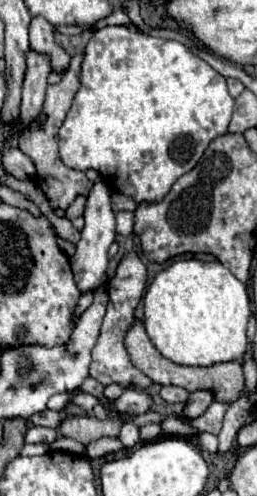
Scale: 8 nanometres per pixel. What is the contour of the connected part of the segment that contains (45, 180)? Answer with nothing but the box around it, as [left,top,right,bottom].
[19,53,93,209]

